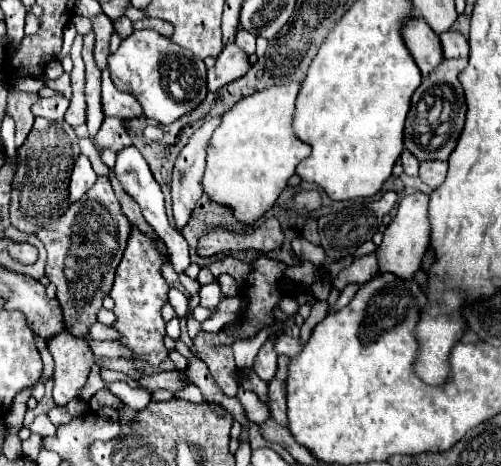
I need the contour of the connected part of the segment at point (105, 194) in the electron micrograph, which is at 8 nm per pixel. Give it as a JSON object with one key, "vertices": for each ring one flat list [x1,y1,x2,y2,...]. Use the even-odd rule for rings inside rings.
{"vertices":[[98,177,90,193,70,205,70,209,48,229,38,231,38,239,48,251,46,277,56,285,64,325,72,335,82,337,88,333,90,325,96,323,96,311,102,309,102,299,112,289,114,271,124,255,130,231,130,221,122,213,114,189,106,177]]}

